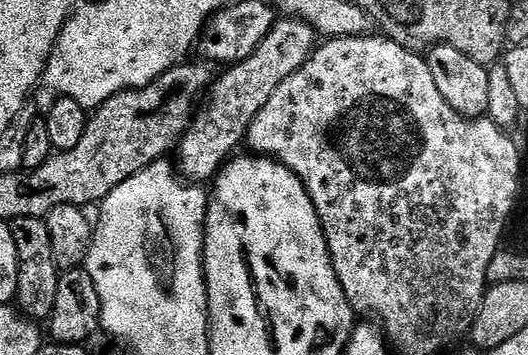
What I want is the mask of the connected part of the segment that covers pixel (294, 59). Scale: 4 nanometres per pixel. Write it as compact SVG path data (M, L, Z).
M296 17L277 19L270 35L266 35L266 39L262 39L262 43L258 43L254 55L242 59L236 65L227 66L221 72L224 74L221 77L219 74L213 80L202 104L196 110L195 117L192 118L190 127L182 135L180 142L176 144L174 164L177 174L189 183L211 182L224 168L229 158L239 150L236 148L245 144L250 123L254 123L254 115L258 115L258 111L262 111L262 107L266 107L270 95L274 95L274 91L278 91L278 87L282 87L282 83L286 83L286 79L290 79L290 75L294 75L294 71L298 71L308 62L317 44L316 30L311 29L305 21L300 21Z

